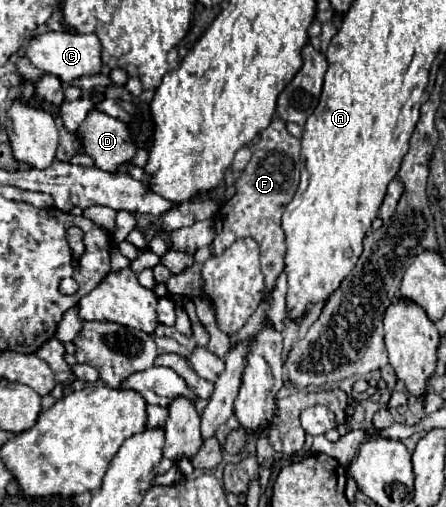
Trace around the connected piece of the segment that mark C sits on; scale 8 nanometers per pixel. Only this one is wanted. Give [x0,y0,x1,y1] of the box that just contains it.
[27,31,103,81]

